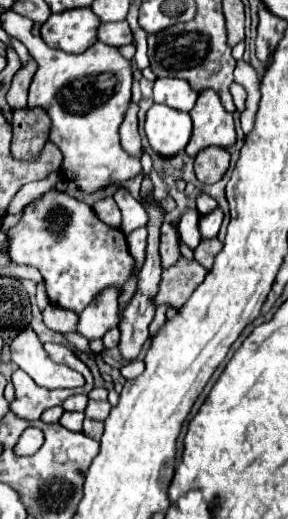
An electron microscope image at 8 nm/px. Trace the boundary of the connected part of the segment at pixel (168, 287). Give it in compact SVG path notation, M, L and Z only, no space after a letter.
M180 258L176 266L162 272L160 292L156 296L156 304L170 304L174 308L184 306L186 300L192 296L192 292L202 284L206 276L206 270L194 260L188 262Z

